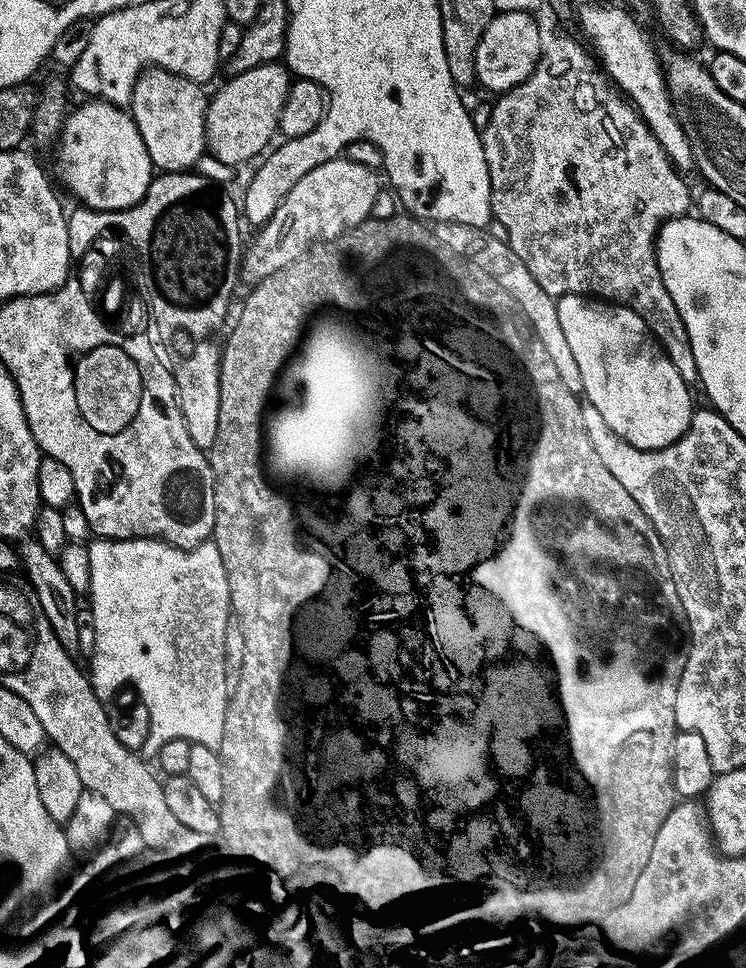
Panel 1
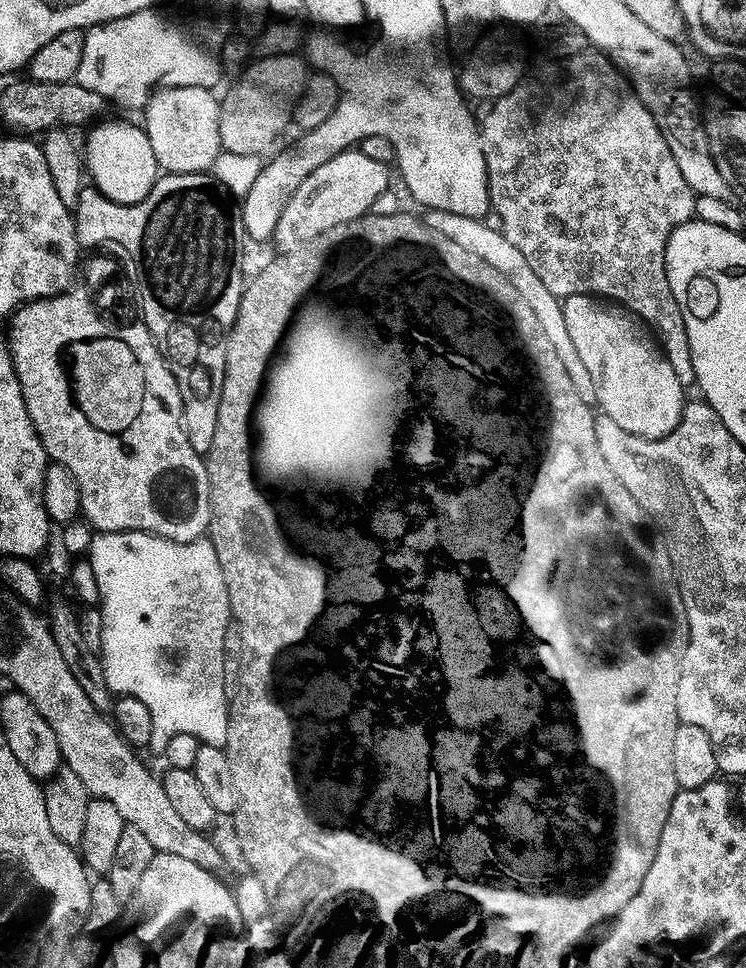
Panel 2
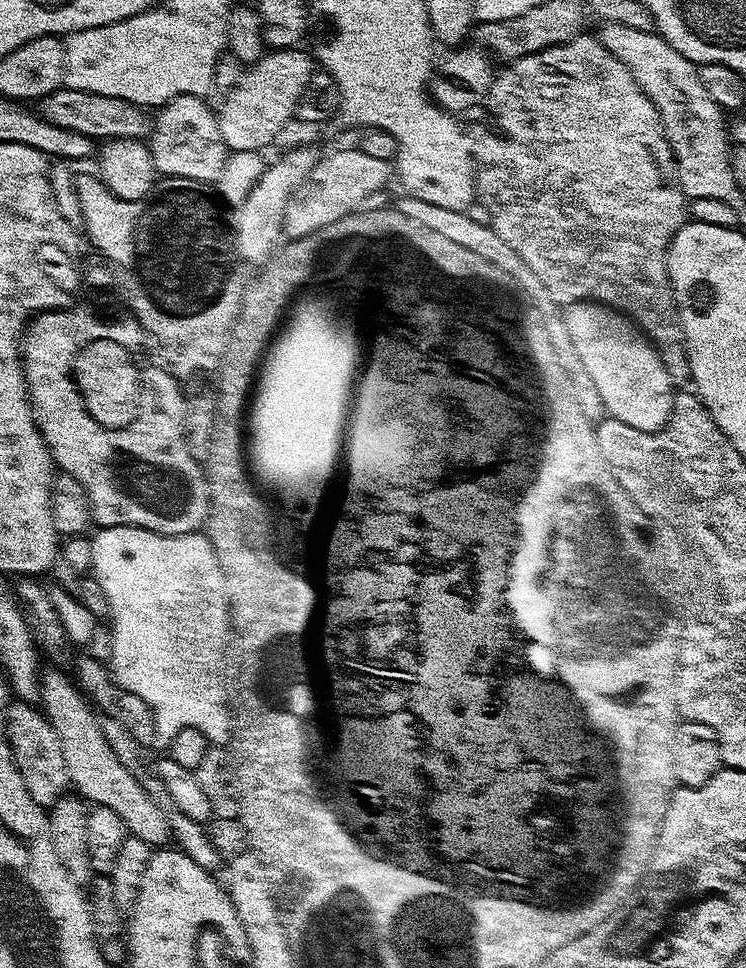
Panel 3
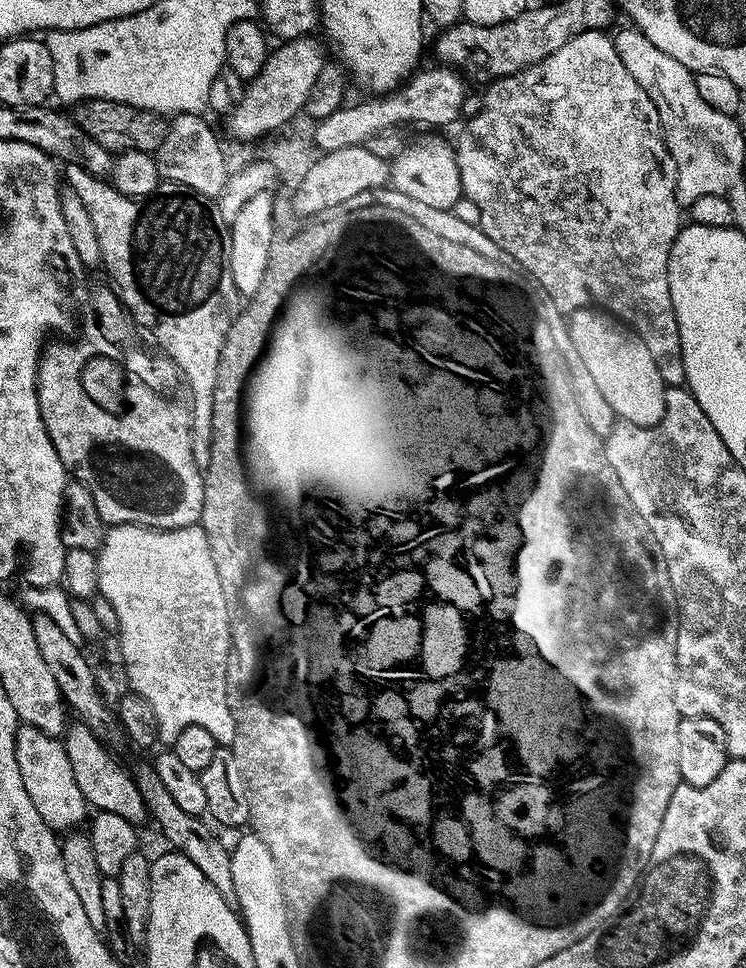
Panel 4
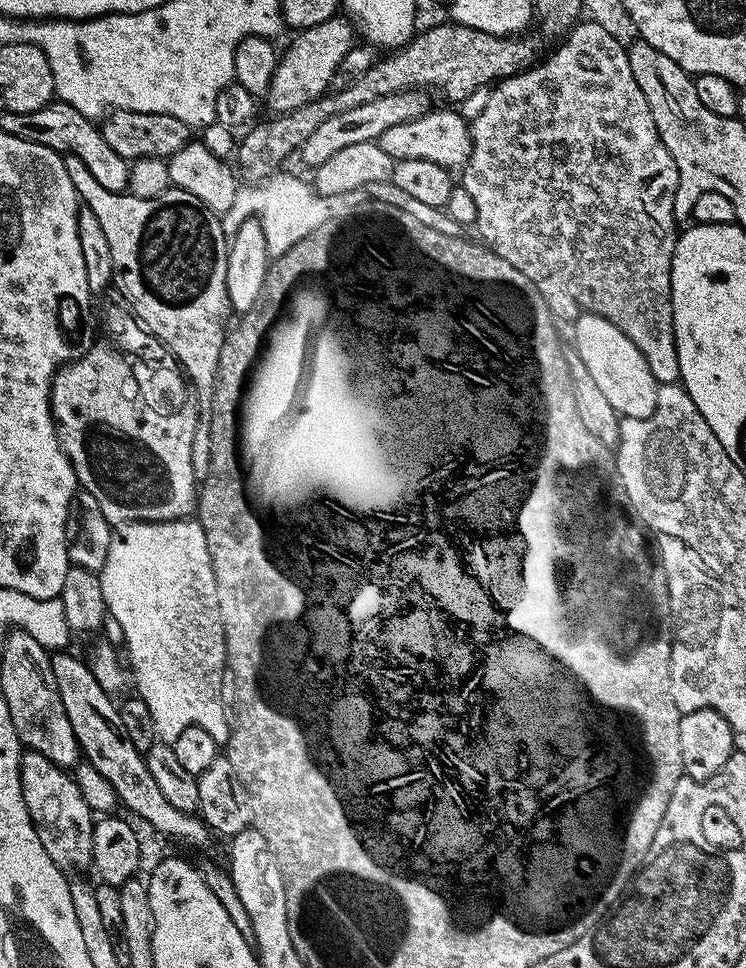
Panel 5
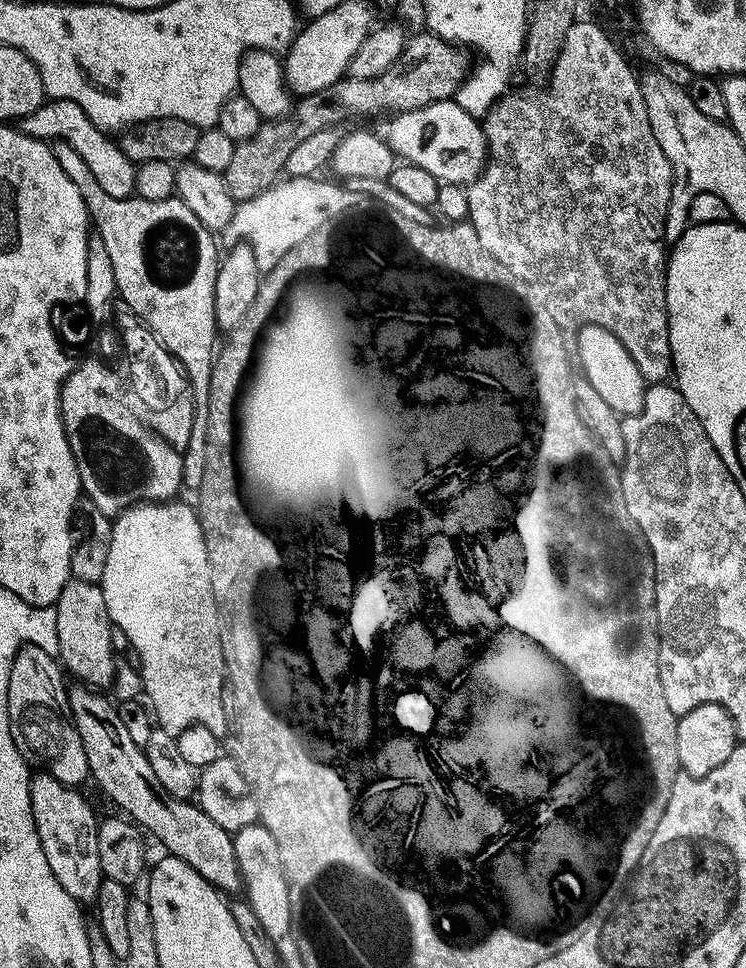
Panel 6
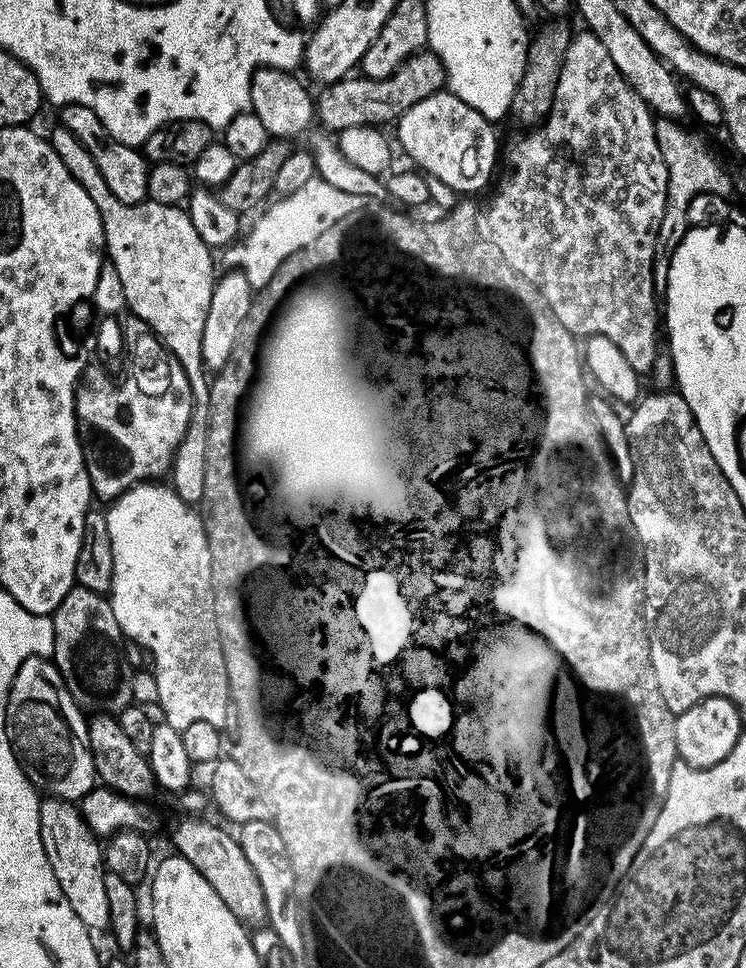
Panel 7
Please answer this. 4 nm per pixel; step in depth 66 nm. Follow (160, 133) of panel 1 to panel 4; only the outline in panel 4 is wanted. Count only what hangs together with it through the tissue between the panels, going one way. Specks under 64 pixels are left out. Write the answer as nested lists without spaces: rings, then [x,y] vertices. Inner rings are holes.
[[[179,113],[171,123],[167,138],[155,155],[156,168],[161,179],[183,186],[205,198],[226,194],[230,167],[224,160],[222,146],[211,126],[199,113]]]

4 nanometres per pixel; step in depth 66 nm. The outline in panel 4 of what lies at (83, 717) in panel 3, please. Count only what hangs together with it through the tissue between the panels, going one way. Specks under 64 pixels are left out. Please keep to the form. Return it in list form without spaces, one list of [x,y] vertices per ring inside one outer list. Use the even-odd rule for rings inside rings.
[[[72,722],[67,725],[66,735],[62,740],[66,754],[70,758],[70,766],[74,766],[74,778],[78,778],[78,790],[87,798],[93,809],[102,812],[122,814],[132,824],[143,825],[148,816],[148,808],[144,804],[142,794],[136,789],[135,779],[128,776],[116,765],[116,760],[107,752],[105,741],[88,729],[85,724]]]

